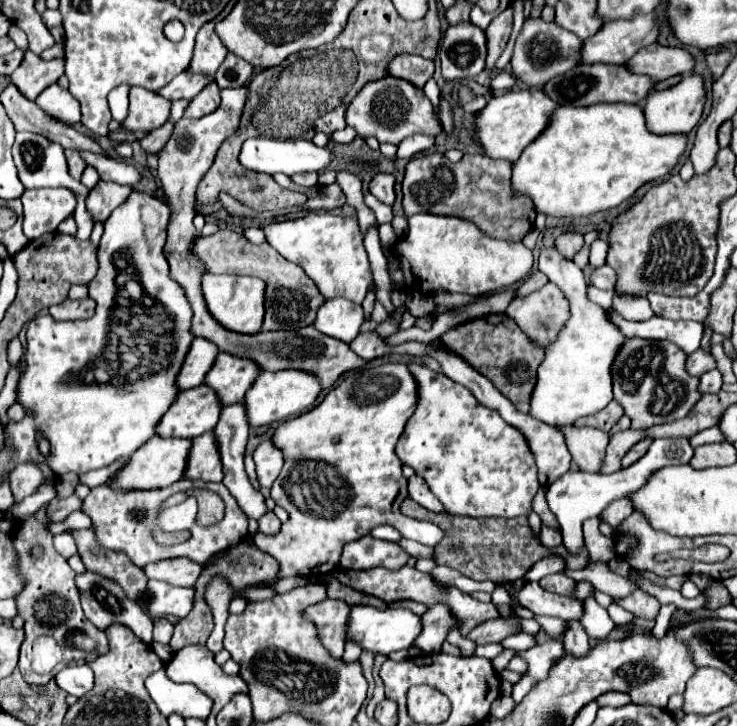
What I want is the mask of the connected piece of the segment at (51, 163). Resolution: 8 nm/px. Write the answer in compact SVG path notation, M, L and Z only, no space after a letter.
M18 132L16 134L16 142L12 146L12 156L14 156L14 164L18 168L18 178L24 184L24 188L56 188L56 186L66 186L72 192L76 192L77 206L73 217L78 224L78 232L76 238L78 240L88 240L92 234L92 218L90 214L84 210L84 198L88 196L88 188L82 186L80 182L76 182L70 174L68 174L68 166L66 166L66 158L64 158L64 150L60 144L54 144L50 140L46 140L44 136L32 134L32 132Z

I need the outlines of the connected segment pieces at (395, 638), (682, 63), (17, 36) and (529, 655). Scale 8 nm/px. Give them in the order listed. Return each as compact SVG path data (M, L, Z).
M352 606L348 624L346 624L346 642L354 642L362 650L384 654L384 656L402 648L410 648L418 634L420 634L420 618L408 608L378 610L372 606Z
M650 44L648 48L636 52L636 56L632 56L632 60L628 60L624 66L632 74L646 74L654 82L660 82L676 74L690 74L694 60L684 48Z
M10 26L10 30L8 30L8 36L16 42L16 46L18 48L22 48L22 50L28 50L28 40L26 40L26 34L18 28L18 26Z
M552 638L544 644L536 644L534 648L520 650L516 652L516 656L528 662L526 674L512 688L512 698L518 704L540 680L548 678L552 664L564 656L564 650L560 638Z

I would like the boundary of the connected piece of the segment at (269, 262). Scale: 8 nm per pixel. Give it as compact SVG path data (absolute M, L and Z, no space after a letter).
M220 230L208 238L198 236L194 242L194 252L204 260L206 272L252 274L266 282L266 316L262 330L310 326L316 318L320 304L324 302L322 294L316 290L316 284L306 276L300 266L284 260L270 244L254 246L234 230Z

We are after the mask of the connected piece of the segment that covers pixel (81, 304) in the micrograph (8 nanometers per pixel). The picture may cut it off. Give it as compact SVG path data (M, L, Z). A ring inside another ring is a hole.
M64 300L56 306L50 306L50 316L54 320L84 320L94 312L94 300Z

